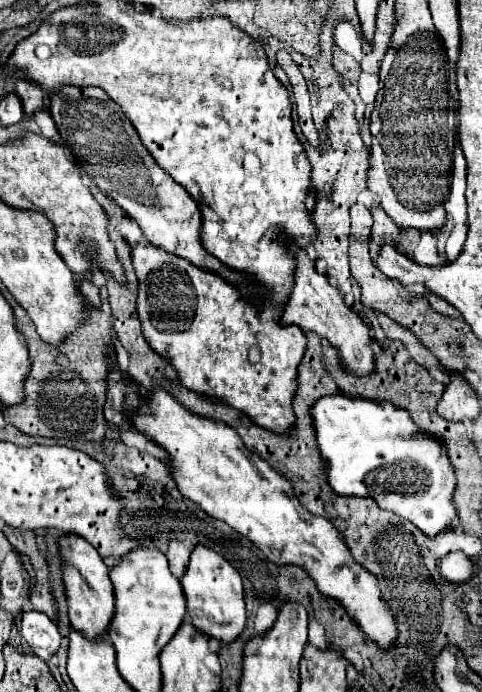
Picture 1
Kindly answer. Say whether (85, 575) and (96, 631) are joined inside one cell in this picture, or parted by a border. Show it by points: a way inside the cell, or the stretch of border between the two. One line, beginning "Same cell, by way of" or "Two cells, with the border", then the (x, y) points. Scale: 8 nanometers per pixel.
Same cell, by way of (92, 580), (104, 598)

